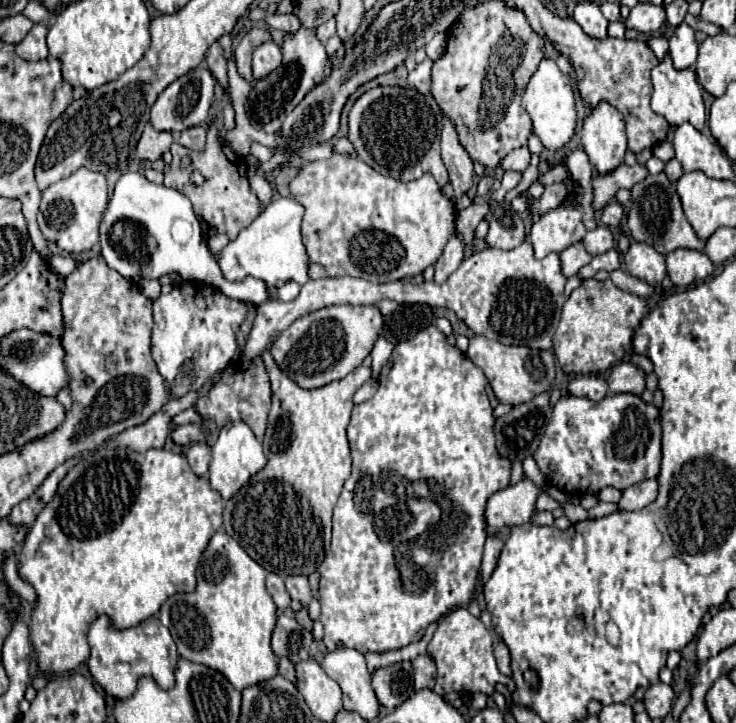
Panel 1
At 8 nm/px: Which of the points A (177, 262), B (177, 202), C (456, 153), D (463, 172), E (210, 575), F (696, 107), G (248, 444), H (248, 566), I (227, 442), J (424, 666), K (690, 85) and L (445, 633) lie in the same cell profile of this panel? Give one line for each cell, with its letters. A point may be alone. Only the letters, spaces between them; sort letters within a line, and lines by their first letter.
A B
C D
E H
F K
G I
J
L

